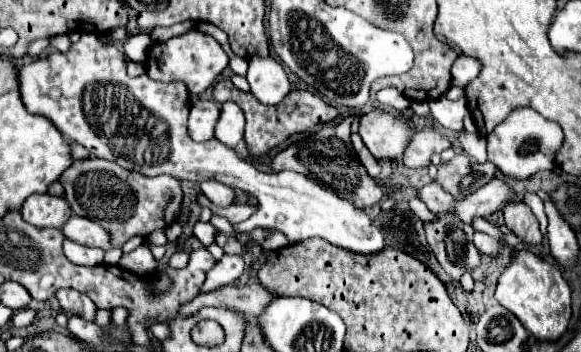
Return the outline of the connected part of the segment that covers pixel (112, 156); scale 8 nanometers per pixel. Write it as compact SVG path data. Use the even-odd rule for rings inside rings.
M82 34L78 42L72 44L70 52L54 52L46 58L36 58L34 62L20 66L20 90L22 90L22 102L32 114L42 114L54 122L54 126L72 142L82 144L86 150L90 150L92 156L104 158L110 162L116 162L118 166L140 172L144 176L158 176L158 174L170 174L178 180L190 180L190 182L204 182L204 180L216 180L222 184L228 184L232 188L250 192L258 198L258 211L248 220L234 224L238 232L250 232L255 228L274 228L284 232L292 244L308 240L308 238L324 238L334 246L358 252L358 254L376 254L384 248L384 236L382 232L370 222L364 210L354 208L352 202L346 202L344 198L338 198L334 192L322 188L318 182L306 178L298 172L258 172L248 160L240 160L236 152L224 144L220 144L216 138L210 142L194 142L186 132L186 120L190 112L190 96L184 86L184 82L156 82L148 78L148 74L142 76L128 76L126 74L126 58L114 44L102 44L94 34ZM146 136L146 150L142 158L134 156L136 142Z

